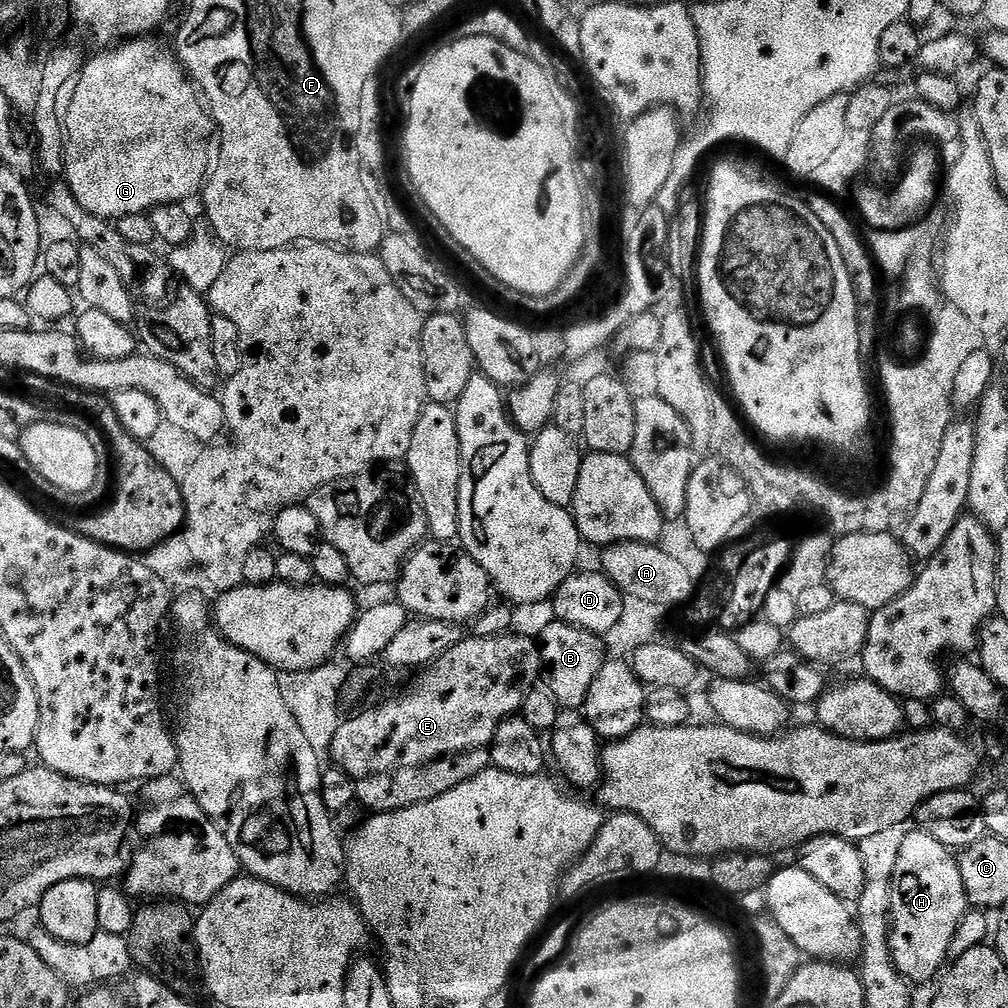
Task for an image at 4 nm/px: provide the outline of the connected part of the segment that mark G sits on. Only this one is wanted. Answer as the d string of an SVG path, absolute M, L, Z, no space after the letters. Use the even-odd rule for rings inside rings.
M133 38L111 50L104 50L101 56L96 56L87 61L84 71L80 73L71 89L72 101L67 101L66 111L62 116L64 125L64 171L63 179L73 192L79 205L83 206L90 214L96 215L102 220L115 222L123 216L143 216L151 213L154 208L166 208L180 206L191 196L199 197L210 175L210 156L208 160L208 139L214 136L214 121L202 99L201 93L195 84L188 79L188 74L180 61L176 59L176 53L171 47L163 48L155 44L152 38Z

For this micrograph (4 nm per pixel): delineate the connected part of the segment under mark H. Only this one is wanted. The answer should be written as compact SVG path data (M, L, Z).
M919 830L905 831L892 883L890 932L892 960L905 980L913 985L924 984L941 975L950 960L955 931L969 911L957 853L938 842L938 838L930 838L930 834Z

